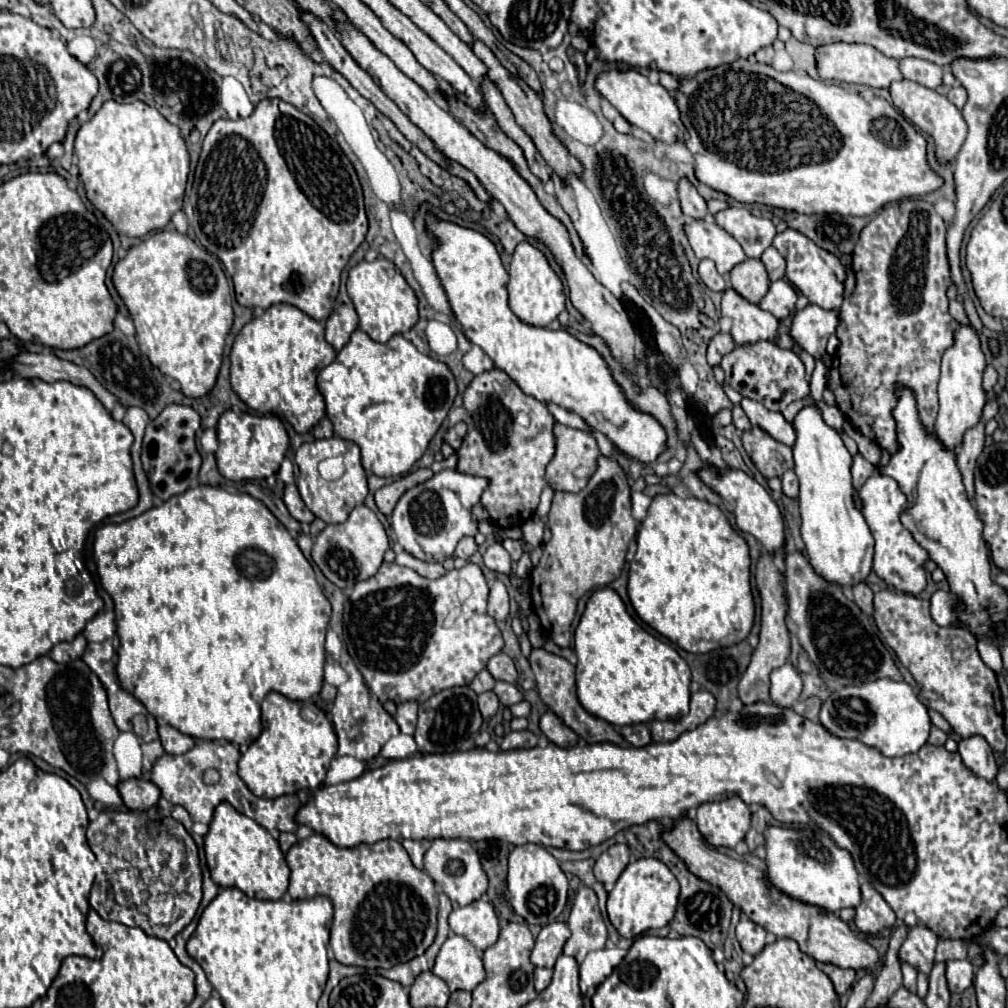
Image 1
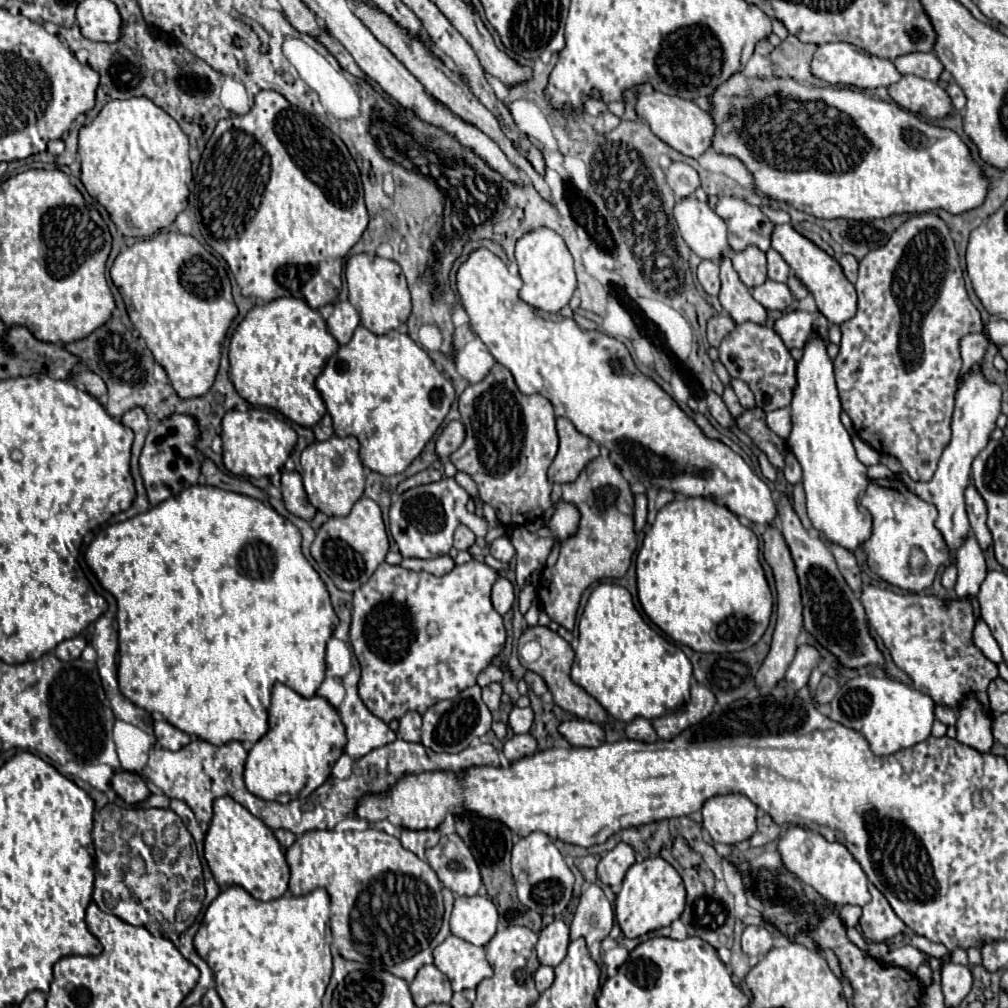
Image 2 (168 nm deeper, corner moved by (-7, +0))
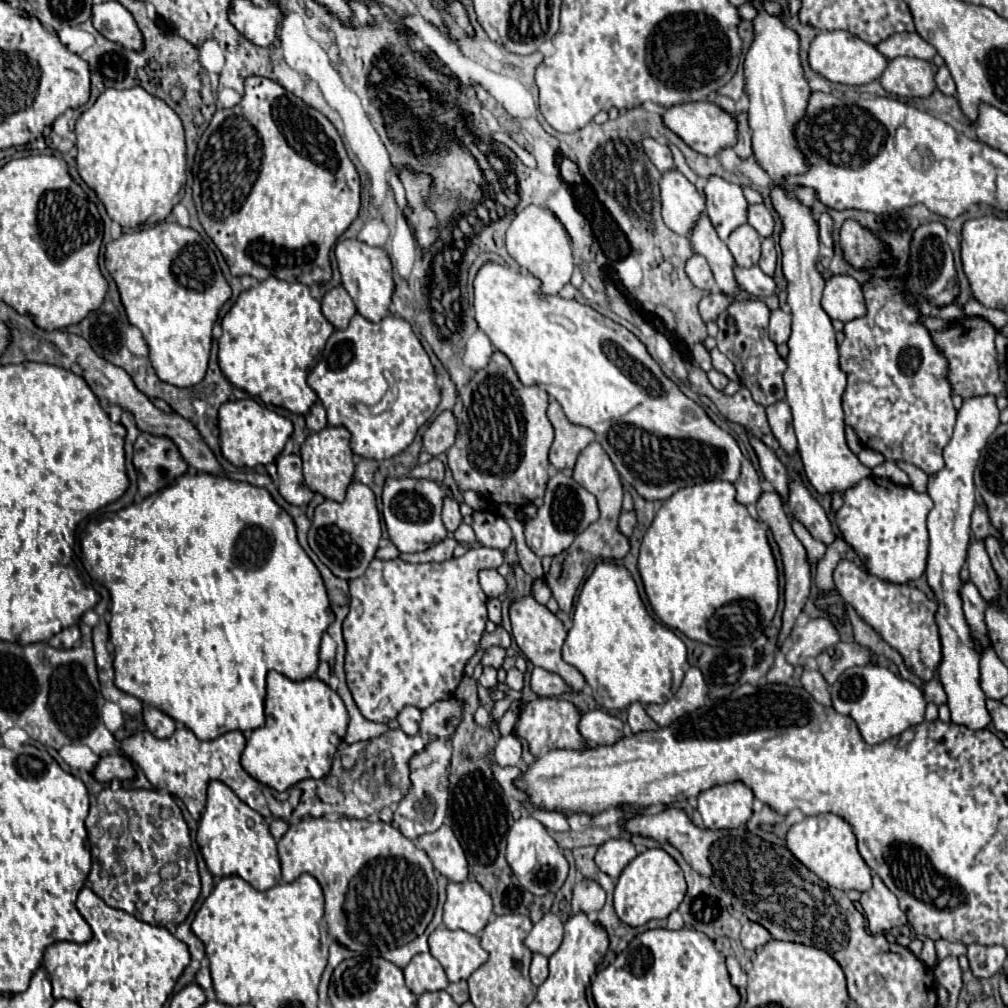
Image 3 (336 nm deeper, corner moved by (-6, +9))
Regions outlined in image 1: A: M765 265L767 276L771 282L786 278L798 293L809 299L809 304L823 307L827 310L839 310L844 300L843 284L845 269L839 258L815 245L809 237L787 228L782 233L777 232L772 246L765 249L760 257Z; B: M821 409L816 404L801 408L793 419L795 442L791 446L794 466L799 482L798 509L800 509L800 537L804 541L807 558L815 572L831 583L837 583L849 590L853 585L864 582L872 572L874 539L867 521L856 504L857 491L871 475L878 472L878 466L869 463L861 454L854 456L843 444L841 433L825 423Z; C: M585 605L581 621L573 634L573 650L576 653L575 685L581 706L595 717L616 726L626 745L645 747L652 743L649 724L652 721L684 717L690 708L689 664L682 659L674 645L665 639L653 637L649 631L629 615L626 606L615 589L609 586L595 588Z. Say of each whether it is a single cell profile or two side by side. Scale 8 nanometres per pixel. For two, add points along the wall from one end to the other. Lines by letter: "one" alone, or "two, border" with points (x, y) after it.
A: two, border (771, 246), (785, 262), (786, 277)
B: two, border (853, 456), (850, 472), (852, 484), (857, 490)
C: two, border (648, 724), (639, 722), (627, 724), (617, 729)

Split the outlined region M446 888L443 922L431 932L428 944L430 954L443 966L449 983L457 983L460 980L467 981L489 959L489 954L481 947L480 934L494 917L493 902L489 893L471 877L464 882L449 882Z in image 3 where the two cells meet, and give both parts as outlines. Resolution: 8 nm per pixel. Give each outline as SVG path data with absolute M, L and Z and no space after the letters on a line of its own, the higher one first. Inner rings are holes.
M471 877L464 882L449 882L446 888L442 925L449 930L461 929L469 934L480 935L494 917L489 893Z
M440 925L431 932L428 941L430 954L443 966L449 983L467 981L489 959L481 947L480 935L465 930L449 930Z

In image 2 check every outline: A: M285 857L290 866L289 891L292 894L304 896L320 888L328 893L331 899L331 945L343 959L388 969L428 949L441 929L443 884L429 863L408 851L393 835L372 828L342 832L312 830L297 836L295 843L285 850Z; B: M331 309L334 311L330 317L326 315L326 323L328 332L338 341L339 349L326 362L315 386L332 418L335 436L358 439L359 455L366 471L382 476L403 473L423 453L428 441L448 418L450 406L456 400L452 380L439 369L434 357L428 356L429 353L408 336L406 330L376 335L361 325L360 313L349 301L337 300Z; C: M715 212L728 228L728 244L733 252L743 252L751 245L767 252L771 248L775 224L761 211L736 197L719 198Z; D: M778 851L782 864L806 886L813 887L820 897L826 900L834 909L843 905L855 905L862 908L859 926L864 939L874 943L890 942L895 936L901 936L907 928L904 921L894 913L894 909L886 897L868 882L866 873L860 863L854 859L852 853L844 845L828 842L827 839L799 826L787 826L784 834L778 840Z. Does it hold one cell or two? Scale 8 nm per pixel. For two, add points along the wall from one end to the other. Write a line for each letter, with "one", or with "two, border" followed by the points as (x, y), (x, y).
A: one
B: two, border (360, 324), (353, 331), (349, 341), (339, 346)
C: one
D: two, border (869, 883), (867, 889), (870, 899), (862, 908)

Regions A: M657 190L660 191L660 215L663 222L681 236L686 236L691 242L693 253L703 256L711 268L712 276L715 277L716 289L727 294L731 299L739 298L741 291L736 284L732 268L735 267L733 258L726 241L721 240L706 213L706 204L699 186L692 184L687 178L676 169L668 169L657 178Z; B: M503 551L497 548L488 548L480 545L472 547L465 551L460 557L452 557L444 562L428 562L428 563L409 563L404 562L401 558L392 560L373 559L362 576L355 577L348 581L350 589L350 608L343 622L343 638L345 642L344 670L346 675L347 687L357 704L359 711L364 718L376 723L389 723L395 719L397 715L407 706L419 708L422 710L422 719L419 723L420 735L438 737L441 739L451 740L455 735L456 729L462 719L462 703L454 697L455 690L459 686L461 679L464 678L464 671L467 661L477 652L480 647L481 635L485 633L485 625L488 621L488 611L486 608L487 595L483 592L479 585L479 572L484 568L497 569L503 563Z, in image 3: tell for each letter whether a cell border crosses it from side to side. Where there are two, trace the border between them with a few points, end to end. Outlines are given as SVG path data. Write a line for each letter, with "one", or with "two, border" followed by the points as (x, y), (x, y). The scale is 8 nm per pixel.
A: two, border (705, 213), (703, 212), (691, 226), (688, 236)
B: two, border (453, 697), (435, 701), (422, 710)

